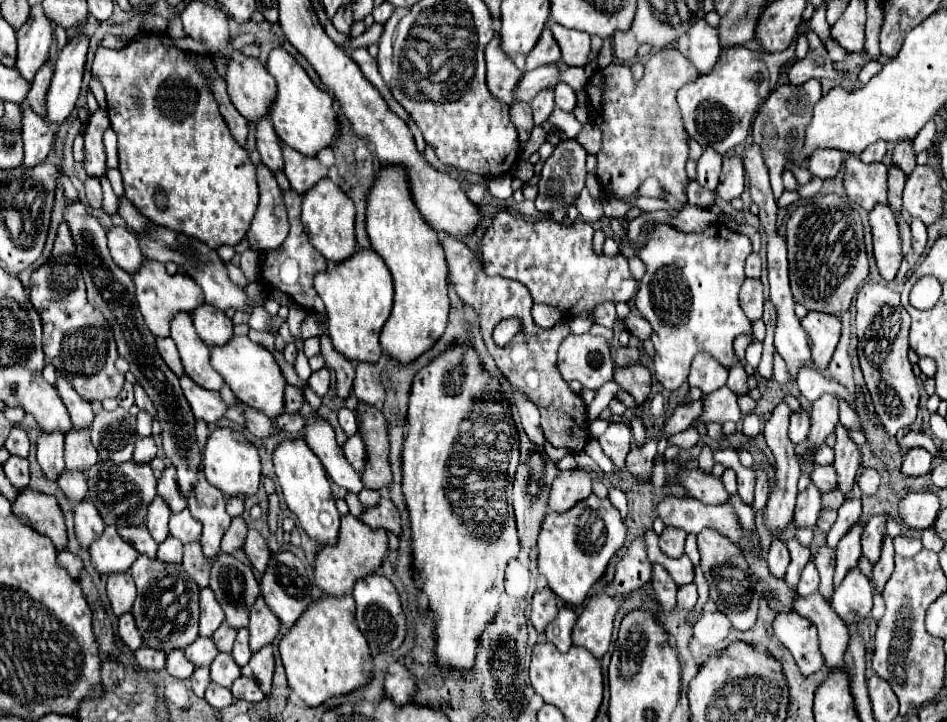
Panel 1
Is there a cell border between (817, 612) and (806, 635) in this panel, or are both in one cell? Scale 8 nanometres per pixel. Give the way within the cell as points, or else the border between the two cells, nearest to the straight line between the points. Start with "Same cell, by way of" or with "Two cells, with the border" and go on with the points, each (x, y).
Two cells, with the border (795, 612), (810, 619), (815, 624), (816, 630), (818, 630), (818, 644), (823, 656), (824, 668)

